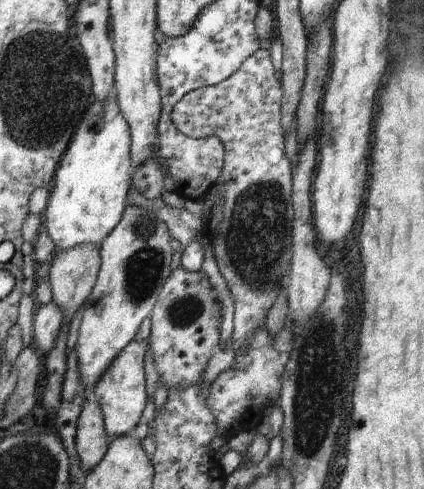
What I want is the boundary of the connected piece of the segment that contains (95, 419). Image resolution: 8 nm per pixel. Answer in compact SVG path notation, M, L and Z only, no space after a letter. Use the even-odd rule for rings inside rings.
M86 401L76 423L75 443L81 467L91 470L101 463L109 447L104 417L97 402Z

